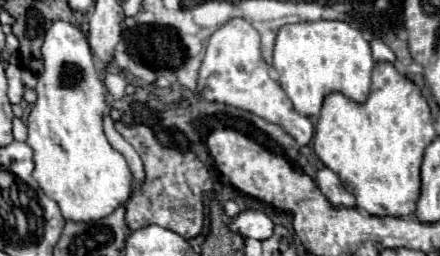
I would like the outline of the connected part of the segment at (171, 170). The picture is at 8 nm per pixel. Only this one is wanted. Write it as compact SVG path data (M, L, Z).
M122 122L114 124L116 130L134 146L134 150L140 154L144 162L146 180L130 196L126 202L126 224L130 230L138 230L150 224L158 224L162 228L168 228L182 238L194 238L202 230L204 220L204 206L202 206L202 192L212 188L212 174L208 168L196 158L192 152L180 152L180 150L166 150L156 138L154 132L148 126L124 126Z

